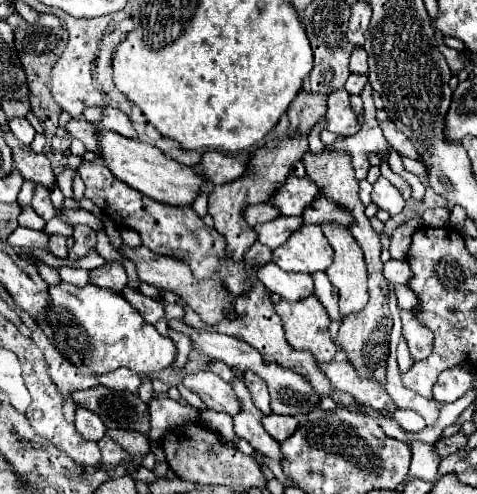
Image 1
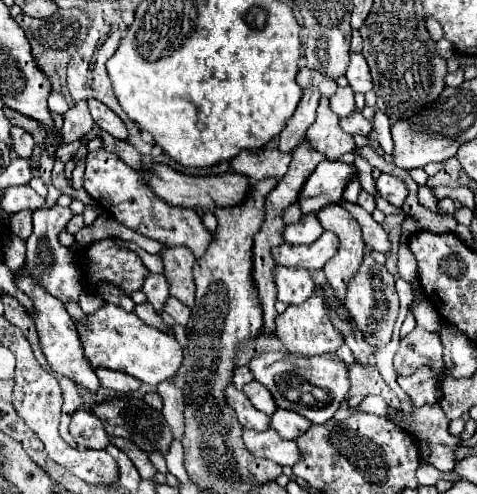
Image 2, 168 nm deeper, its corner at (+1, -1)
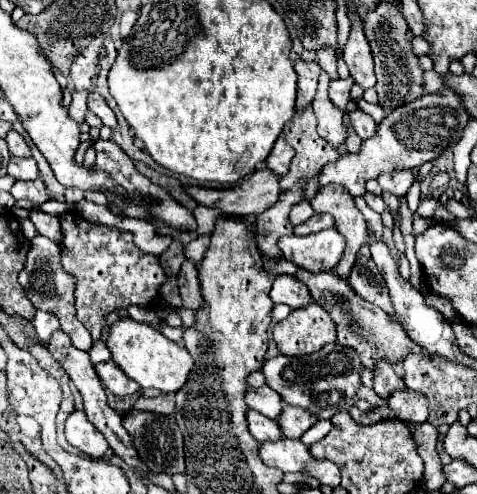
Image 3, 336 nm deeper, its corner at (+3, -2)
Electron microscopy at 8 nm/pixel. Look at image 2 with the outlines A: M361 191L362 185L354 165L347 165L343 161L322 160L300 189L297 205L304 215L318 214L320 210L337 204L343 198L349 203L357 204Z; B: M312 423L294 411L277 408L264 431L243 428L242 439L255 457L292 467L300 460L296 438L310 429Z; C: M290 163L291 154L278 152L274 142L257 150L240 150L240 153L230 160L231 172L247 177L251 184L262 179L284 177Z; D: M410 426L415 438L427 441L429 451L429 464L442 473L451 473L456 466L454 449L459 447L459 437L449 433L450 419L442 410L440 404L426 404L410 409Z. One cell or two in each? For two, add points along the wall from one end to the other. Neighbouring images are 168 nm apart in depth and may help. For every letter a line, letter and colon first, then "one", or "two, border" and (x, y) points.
A: two, border (356, 174), (354, 173), (347, 180), (342, 191), (342, 198)
B: two, border (269, 425), (283, 438), (294, 440)
C: one
D: one

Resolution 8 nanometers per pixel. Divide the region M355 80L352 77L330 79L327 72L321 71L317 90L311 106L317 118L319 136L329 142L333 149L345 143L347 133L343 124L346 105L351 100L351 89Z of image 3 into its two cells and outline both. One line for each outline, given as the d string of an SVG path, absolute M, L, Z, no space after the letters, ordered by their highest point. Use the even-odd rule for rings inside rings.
M321 71L318 79L317 90L311 106L317 118L317 131L319 136L329 142L333 149L345 143L347 133L343 124L343 112L332 103L329 98L330 76Z
M352 77L342 80L342 78L331 79L329 83L329 98L332 100L332 103L343 113L346 113L346 105L351 100L351 89L354 85L355 80Z

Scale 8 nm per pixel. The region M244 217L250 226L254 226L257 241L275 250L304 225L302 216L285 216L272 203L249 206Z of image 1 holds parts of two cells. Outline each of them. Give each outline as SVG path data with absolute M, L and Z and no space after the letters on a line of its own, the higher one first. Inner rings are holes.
M272 203L249 206L246 208L246 211L244 211L244 217L247 219L247 223L254 227L258 224L264 224L271 220L275 220L275 218L281 215L280 209L272 205Z
M281 215L275 220L255 226L257 241L275 250L304 225L302 216Z

